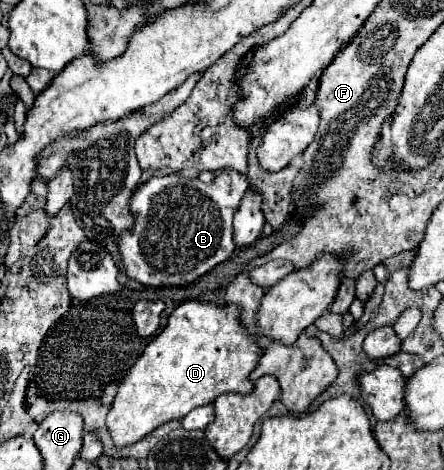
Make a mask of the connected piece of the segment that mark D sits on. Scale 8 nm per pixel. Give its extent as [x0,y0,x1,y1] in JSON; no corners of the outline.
[107,300,261,448]

